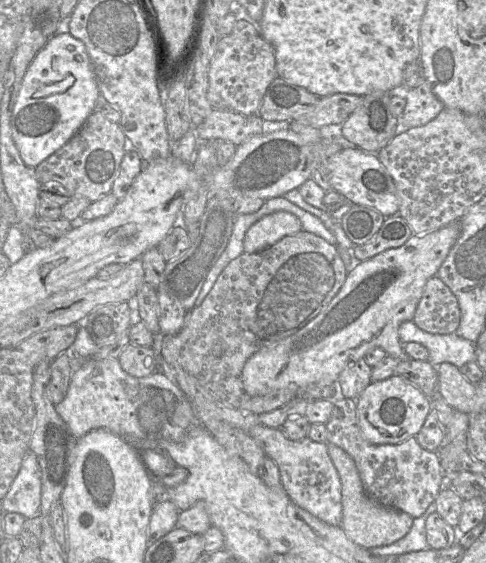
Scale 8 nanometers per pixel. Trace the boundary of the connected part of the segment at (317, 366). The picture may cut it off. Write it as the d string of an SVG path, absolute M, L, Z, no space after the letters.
M451 223L427 234L412 235L398 248L388 249L370 259L355 262L338 293L314 319L296 333L267 349L262 349L246 361L241 377L244 391L249 396L262 396L285 388L337 383L342 370L350 362L364 358L372 348L381 348L396 360L410 359L399 339L399 327L403 322L413 320L427 281L437 275L460 232L459 223Z

